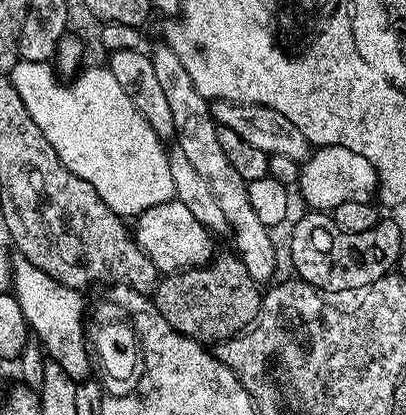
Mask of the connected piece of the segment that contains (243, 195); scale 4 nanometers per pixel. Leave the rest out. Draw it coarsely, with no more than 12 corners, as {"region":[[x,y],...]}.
{"region":[[150,50],[175,145],[210,184],[236,257],[274,273],[269,227],[218,145],[209,101],[174,50]]}

